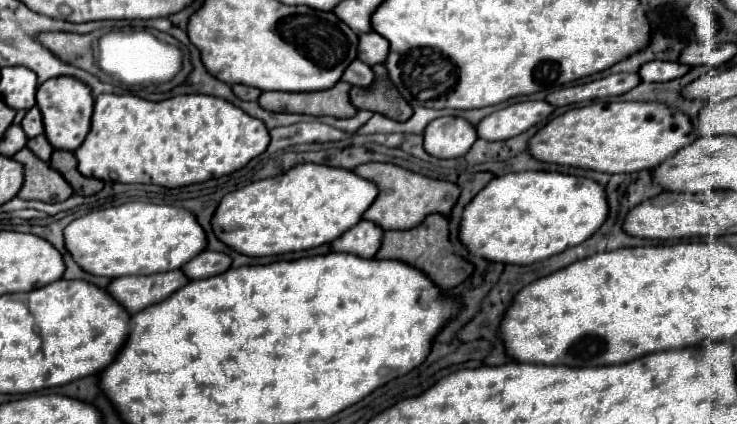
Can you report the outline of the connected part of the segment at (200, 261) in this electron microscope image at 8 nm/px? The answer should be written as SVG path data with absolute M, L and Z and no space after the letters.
M201 252L193 262L187 262L181 270L189 274L189 280L199 280L199 278L209 278L213 274L221 274L229 270L231 258L221 252Z

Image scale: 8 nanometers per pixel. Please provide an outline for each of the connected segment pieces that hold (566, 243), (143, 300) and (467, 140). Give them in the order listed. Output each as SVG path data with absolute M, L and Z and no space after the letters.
M511 172L493 178L467 206L459 222L459 240L469 254L479 254L489 262L529 266L547 260L567 248L585 242L607 218L607 198L603 186L589 178L557 172Z
M171 270L165 274L149 274L149 276L129 276L115 278L105 288L121 306L125 306L131 314L165 300L169 294L185 286L189 280L181 270Z
M443 116L427 124L423 140L427 154L435 158L461 158L477 140L477 132L465 118Z

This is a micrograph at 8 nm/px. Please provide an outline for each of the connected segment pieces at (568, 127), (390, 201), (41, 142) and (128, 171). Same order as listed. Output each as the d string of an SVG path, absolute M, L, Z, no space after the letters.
M593 102L567 110L547 122L529 140L527 152L539 162L575 166L595 172L639 172L659 166L683 146L699 138L693 122L675 108L657 102Z
M361 164L353 172L365 180L371 180L377 186L379 194L375 202L365 210L363 220L373 222L383 230L409 230L417 226L421 220L425 220L425 216L429 214L449 216L461 192L457 184L433 180L433 178L409 172L405 168L399 168L395 164Z
M41 134L41 136L37 136L37 138L31 138L31 140L27 142L27 148L29 148L33 154L37 154L43 162L49 162L49 158L51 158L51 154L53 154L53 146L51 146L49 140L45 138L45 134Z
M101 94L95 100L91 132L87 134L85 142L75 150L75 156L79 162L79 172L91 178L177 188L241 170L249 160L263 154L267 146L269 130L265 128L265 124L257 118L251 118L231 102L225 102L223 98L189 94L175 96L163 102L149 102L131 94Z

